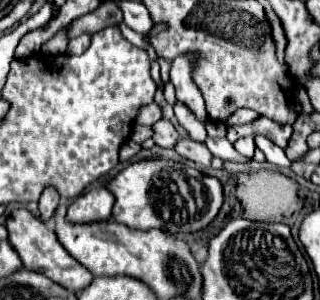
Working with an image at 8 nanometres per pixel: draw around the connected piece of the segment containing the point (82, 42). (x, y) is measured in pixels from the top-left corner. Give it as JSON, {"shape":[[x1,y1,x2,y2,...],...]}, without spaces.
{"shape":[[83,33,83,35,79,35,79,37,73,37,73,39,69,41,69,53,71,53,71,55,81,55,81,53,85,53,85,49,89,47,89,41,91,41,91,33]]}

